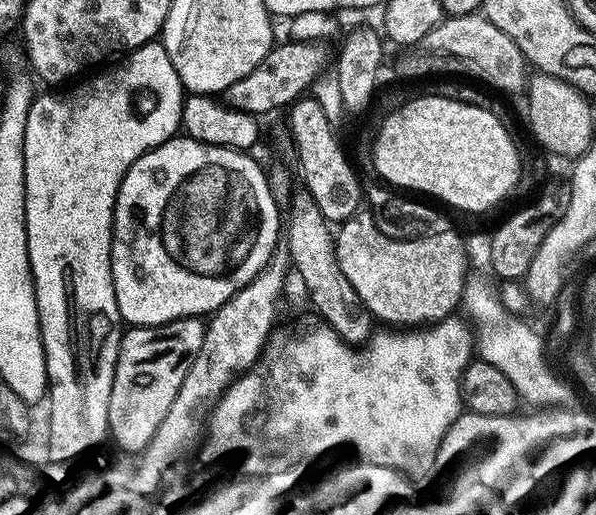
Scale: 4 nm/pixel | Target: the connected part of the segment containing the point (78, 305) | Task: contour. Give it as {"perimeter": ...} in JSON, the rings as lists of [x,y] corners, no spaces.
{"perimeter":[[[159,40],[148,41],[142,47],[135,49],[133,53],[127,54],[126,59],[121,61],[124,61],[121,65],[116,65],[113,69],[108,69],[105,73],[90,78],[85,85],[78,86],[76,93],[70,94],[69,97],[37,96],[33,100],[26,119],[26,131],[24,132],[24,226],[28,240],[28,258],[32,268],[32,286],[36,292],[40,338],[44,344],[44,358],[48,368],[49,386],[46,405],[52,408],[48,413],[48,425],[52,429],[72,429],[75,427],[76,421],[82,420],[83,417],[88,421],[100,420],[100,423],[108,420],[110,391],[114,387],[114,371],[118,363],[118,351],[122,336],[122,322],[112,282],[112,213],[116,209],[116,193],[120,189],[120,184],[128,168],[143,153],[149,153],[151,149],[157,149],[162,143],[172,140],[181,128],[180,116],[186,90],[180,84],[178,71],[174,71],[174,63],[170,63],[170,55],[164,44]]]}

